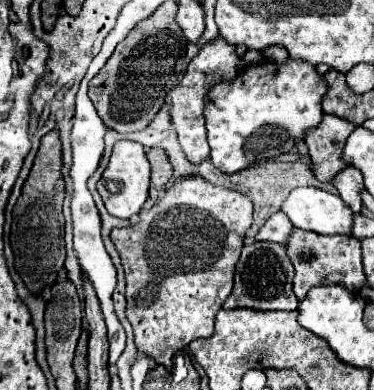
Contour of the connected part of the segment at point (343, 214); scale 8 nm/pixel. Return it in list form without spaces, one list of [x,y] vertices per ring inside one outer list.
[[[297,187],[289,193],[289,197],[283,201],[281,211],[291,219],[293,227],[323,233],[323,235],[349,235],[353,229],[353,211],[349,205],[339,197],[331,195],[317,187]]]

